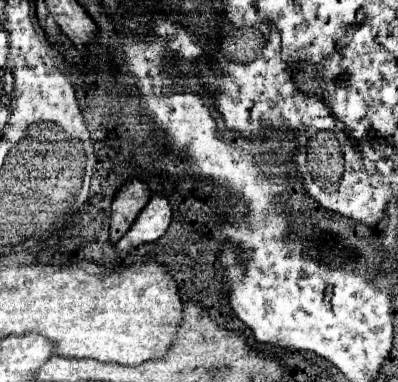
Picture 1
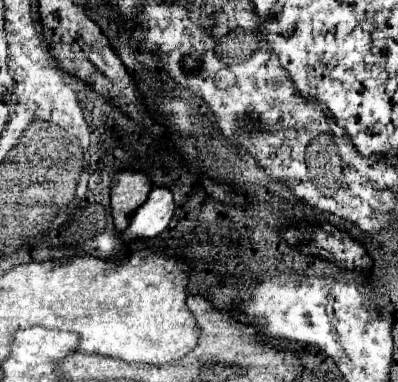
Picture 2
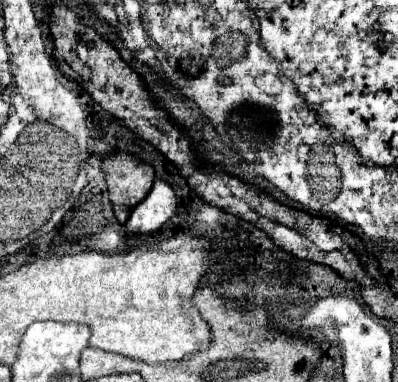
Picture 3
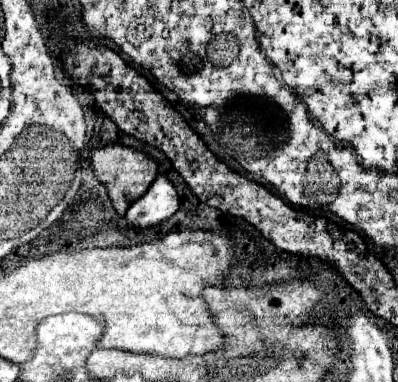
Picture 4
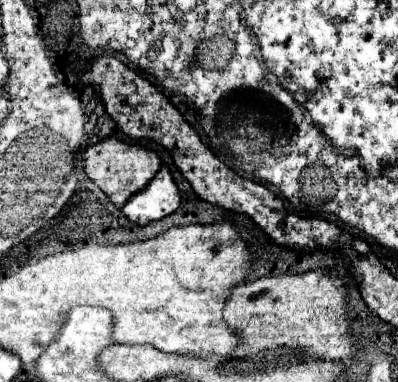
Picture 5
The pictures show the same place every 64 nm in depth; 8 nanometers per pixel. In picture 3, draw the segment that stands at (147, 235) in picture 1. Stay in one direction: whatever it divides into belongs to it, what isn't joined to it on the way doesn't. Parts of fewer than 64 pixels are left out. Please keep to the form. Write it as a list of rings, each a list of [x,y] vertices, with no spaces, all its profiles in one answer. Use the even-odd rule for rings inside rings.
[[[156,180],[148,196],[130,212],[126,230],[146,234],[158,230],[176,212],[176,194],[164,180]]]

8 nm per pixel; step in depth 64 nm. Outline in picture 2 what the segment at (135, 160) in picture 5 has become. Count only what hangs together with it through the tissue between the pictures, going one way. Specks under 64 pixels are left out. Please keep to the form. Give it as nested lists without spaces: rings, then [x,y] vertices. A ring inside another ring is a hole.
[[[122,170],[114,174],[110,200],[112,200],[112,218],[118,230],[124,230],[130,224],[136,208],[140,208],[146,202],[150,190],[152,182],[144,172]]]

